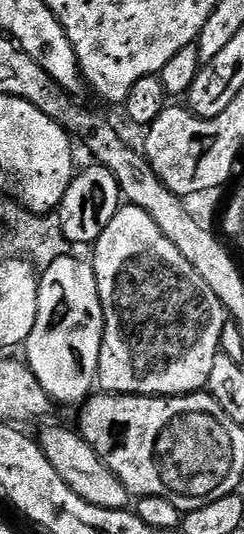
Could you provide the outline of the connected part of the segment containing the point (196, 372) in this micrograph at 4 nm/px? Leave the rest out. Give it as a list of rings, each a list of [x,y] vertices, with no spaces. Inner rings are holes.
[[[114,223],[106,227],[103,235],[98,239],[96,245],[92,246],[91,264],[97,276],[97,286],[102,295],[108,295],[105,306],[105,330],[103,331],[103,343],[99,355],[99,367],[97,368],[97,385],[106,393],[126,393],[127,395],[139,395],[140,397],[184,397],[187,393],[202,392],[208,386],[211,367],[215,363],[215,355],[221,348],[221,336],[227,330],[227,314],[221,305],[220,299],[203,283],[199,271],[179,255],[179,251],[164,237],[162,233],[150,232],[150,237],[145,233],[129,233],[124,237],[121,234],[120,224]],[[153,280],[158,281],[157,289],[165,293],[165,297],[153,298]]]

